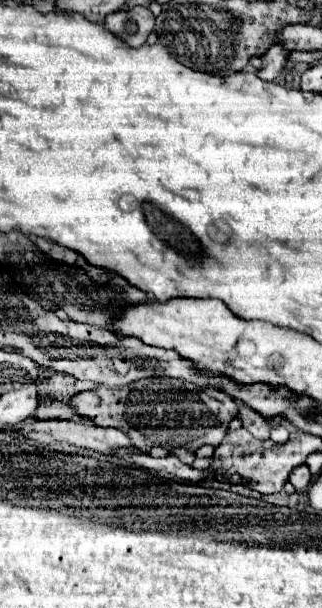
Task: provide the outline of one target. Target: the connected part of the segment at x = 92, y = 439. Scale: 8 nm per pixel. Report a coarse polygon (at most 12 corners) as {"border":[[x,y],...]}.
{"border":[[29,421],[21,431],[41,445],[65,441],[113,453],[131,441],[91,421]]}

